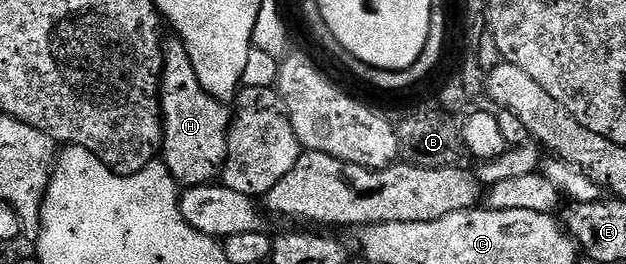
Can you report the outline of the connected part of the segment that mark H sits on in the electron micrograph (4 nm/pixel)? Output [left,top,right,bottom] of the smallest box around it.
[160,39,231,186]

